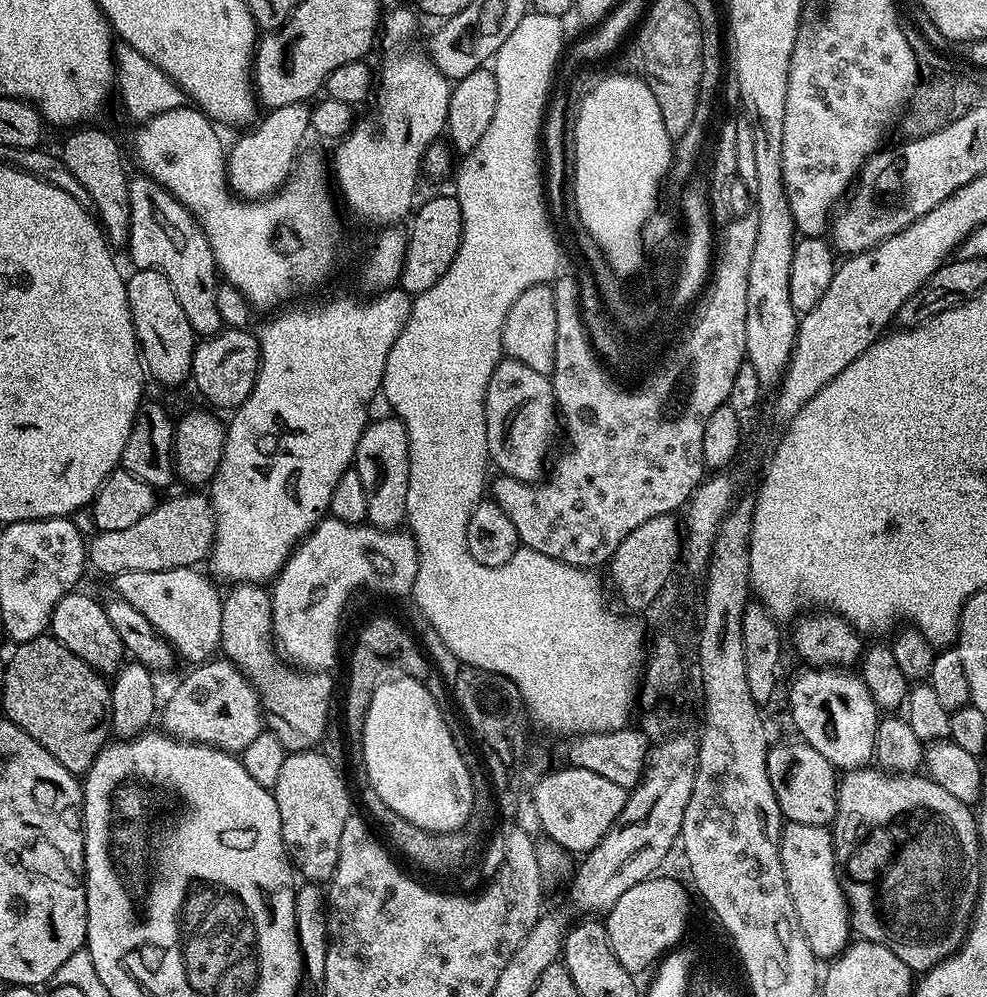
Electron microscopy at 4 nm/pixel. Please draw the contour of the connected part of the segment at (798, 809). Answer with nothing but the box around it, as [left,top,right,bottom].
[766,742,838,825]

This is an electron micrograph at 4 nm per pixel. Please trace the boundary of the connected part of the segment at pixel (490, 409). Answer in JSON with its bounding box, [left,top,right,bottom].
[484,358,562,481]

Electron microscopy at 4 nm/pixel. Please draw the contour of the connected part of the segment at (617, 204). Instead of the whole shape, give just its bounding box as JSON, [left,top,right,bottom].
[571,75,674,270]

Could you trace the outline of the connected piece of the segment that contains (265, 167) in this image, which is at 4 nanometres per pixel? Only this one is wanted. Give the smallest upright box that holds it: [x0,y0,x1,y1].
[227,102,312,200]

